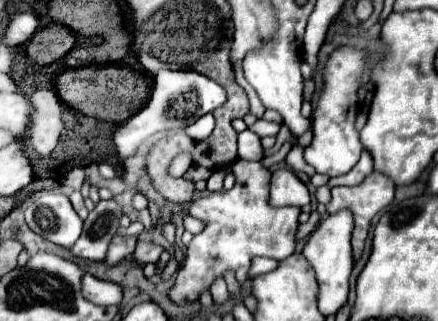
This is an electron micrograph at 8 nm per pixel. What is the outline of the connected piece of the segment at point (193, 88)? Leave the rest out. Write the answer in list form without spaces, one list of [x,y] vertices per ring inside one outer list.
[[[161,69],[153,77],[153,89],[149,95],[149,101],[145,107],[127,119],[121,127],[113,133],[113,143],[117,149],[117,155],[121,163],[125,163],[129,157],[133,157],[143,141],[147,141],[157,131],[183,131],[191,123],[195,123],[205,113],[211,113],[221,103],[225,103],[225,89],[213,81],[211,77],[197,73],[197,71],[167,71]]]

